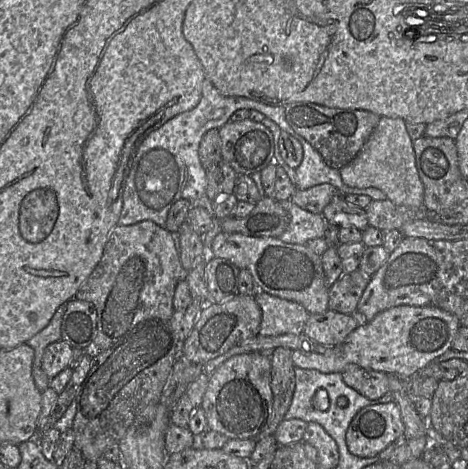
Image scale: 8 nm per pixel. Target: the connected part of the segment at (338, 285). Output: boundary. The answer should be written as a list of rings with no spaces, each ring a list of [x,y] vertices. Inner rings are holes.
[[[359,269],[343,273],[329,287],[329,309],[343,314],[356,314],[358,302],[370,281],[370,277]]]

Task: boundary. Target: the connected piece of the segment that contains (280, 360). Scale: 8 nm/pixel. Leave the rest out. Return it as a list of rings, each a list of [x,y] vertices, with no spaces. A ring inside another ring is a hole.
[[[278,347],[270,353],[271,356],[271,388],[273,393],[273,410],[271,418],[260,437],[274,435],[290,407],[295,391],[295,365],[292,360],[292,350]]]

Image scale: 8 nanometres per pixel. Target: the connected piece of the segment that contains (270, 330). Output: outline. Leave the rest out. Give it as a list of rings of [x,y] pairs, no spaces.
[[[256,290],[254,298],[262,311],[260,336],[302,333],[312,315],[302,304],[264,291]]]

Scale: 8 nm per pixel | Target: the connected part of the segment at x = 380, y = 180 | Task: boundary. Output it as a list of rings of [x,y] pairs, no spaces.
[[[380,117],[380,121],[356,157],[339,169],[343,182],[351,187],[375,187],[396,205],[421,208],[424,185],[416,167],[413,141],[402,118]]]

